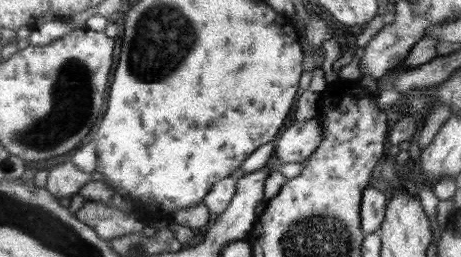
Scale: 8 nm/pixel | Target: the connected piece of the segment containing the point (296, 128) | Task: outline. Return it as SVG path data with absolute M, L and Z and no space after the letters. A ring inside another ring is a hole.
M318 115L309 121L294 122L275 138L276 163L301 163L317 149L323 139L322 123Z

